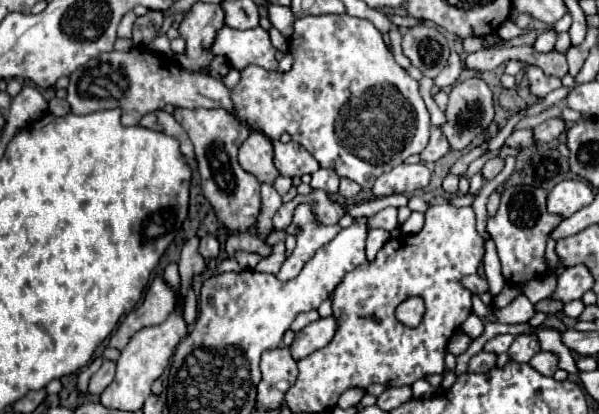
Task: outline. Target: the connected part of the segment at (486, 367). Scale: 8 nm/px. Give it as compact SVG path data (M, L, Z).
M480 351L480 353L476 353L476 355L470 359L468 371L470 371L470 373L486 373L486 371L490 371L492 367L496 367L496 355L494 355L494 353L488 353L488 351Z

